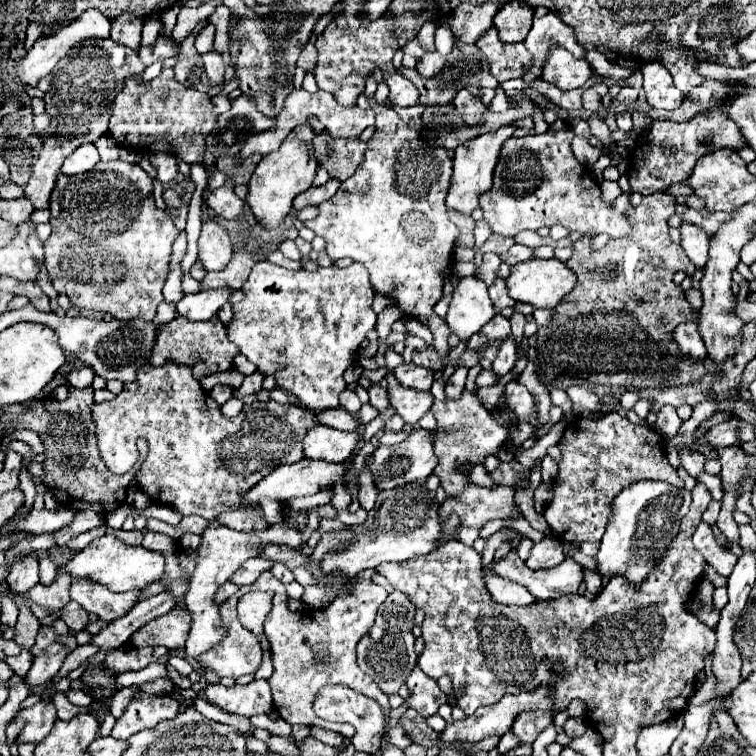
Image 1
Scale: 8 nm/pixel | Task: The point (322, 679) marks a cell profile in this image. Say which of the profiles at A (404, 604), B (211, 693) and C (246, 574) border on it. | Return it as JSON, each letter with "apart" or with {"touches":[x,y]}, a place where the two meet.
{"A":{"touches":[356,652]},"B":{"touches":[271,693]},"C":{"touches":[261,574]}}

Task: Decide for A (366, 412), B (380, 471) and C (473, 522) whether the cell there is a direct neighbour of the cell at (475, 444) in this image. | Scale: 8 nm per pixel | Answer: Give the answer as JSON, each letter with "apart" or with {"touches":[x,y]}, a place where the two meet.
{"A":"apart","B":{"touches":[434,452]},"C":{"touches":[460,493]}}

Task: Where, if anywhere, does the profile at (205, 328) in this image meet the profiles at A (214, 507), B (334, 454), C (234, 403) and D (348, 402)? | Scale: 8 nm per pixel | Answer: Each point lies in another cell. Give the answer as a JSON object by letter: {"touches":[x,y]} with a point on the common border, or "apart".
{"A":{"touches":[176,362]},"B":"apart","C":"apart","D":"apart"}

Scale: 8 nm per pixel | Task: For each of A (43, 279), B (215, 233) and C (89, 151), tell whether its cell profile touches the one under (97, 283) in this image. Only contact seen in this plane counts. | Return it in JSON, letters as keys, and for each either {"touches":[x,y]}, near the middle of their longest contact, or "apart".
{"A":{"touches":[50,279]},"B":"apart","C":{"touches":[81,173]}}

